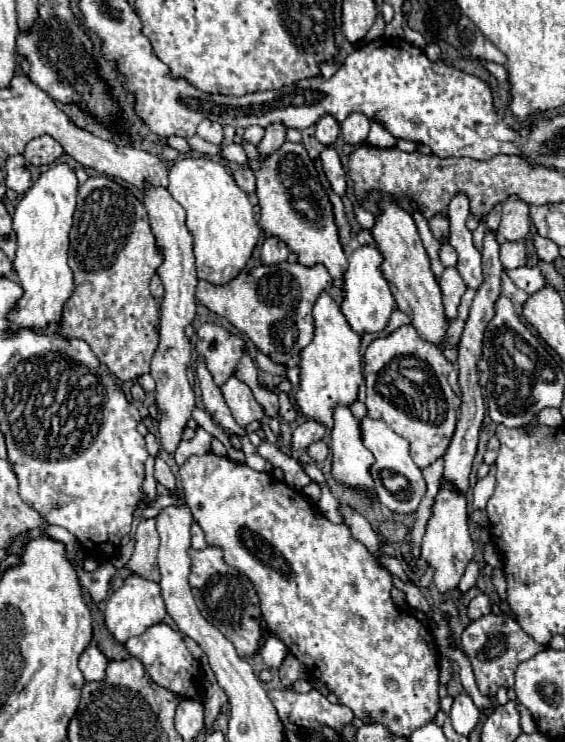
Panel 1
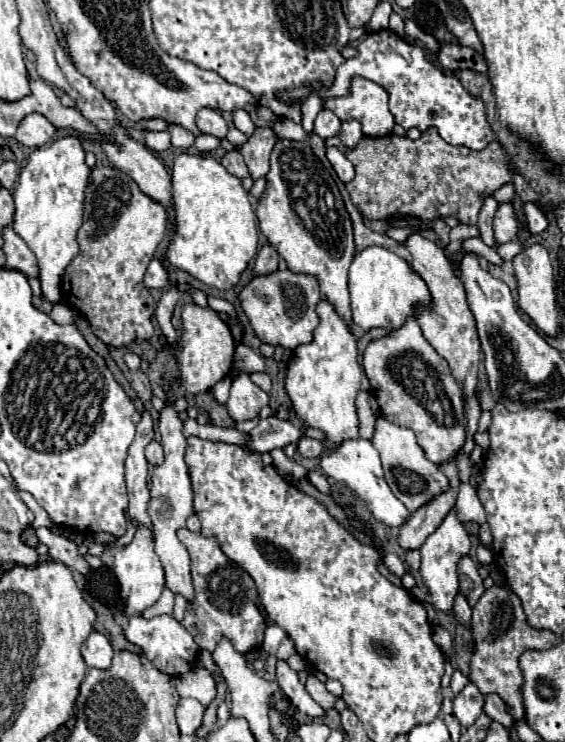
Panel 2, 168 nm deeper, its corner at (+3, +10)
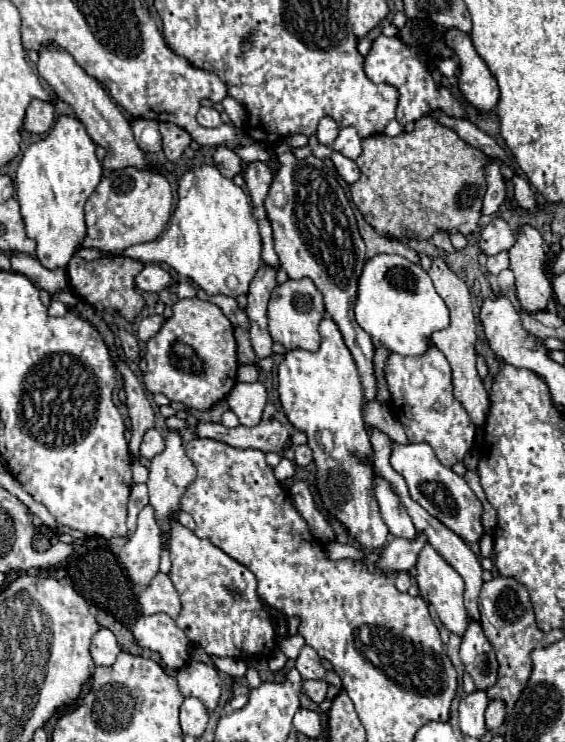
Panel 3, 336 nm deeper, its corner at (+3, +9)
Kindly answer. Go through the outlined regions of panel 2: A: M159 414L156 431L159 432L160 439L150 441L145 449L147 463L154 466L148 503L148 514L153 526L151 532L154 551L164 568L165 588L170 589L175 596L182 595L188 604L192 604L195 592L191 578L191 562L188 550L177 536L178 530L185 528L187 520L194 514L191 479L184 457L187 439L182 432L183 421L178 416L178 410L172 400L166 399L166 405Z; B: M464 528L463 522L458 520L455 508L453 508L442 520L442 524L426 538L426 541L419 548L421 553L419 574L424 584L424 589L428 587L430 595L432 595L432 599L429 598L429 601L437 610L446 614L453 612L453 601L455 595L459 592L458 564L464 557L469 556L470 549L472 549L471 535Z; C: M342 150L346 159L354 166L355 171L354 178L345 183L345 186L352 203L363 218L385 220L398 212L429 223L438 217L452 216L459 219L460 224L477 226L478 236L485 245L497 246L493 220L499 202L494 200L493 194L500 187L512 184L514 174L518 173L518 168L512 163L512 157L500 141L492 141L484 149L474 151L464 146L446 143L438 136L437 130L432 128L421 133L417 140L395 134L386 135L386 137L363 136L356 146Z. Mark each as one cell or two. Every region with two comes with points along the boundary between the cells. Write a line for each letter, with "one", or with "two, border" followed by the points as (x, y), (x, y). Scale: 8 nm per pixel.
A: two, border (159, 439), (164, 457), (163, 461), (154, 467)
B: one
C: two, border (492, 196), (489, 195), (483, 201), (478, 213), (477, 225)

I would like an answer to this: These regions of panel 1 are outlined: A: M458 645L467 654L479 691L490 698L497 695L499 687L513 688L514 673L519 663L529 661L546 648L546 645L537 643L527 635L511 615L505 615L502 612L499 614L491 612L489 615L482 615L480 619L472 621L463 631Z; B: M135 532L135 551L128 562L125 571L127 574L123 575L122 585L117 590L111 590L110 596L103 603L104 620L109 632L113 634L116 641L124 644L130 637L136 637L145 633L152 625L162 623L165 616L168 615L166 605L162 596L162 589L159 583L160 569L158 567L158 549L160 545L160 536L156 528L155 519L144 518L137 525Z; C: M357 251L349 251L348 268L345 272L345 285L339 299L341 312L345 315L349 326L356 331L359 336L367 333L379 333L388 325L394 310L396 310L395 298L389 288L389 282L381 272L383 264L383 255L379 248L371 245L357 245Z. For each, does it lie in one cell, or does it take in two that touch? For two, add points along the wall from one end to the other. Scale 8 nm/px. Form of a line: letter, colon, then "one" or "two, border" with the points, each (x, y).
A: one
B: two, border (127, 573), (135, 572), (145, 578), (158, 582)
C: one

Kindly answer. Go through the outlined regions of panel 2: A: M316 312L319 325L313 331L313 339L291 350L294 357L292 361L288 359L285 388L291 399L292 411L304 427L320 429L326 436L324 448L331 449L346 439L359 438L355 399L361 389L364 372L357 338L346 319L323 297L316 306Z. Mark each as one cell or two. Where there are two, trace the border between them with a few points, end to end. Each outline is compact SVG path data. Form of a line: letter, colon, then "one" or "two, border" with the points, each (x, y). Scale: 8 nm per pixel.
A: one

